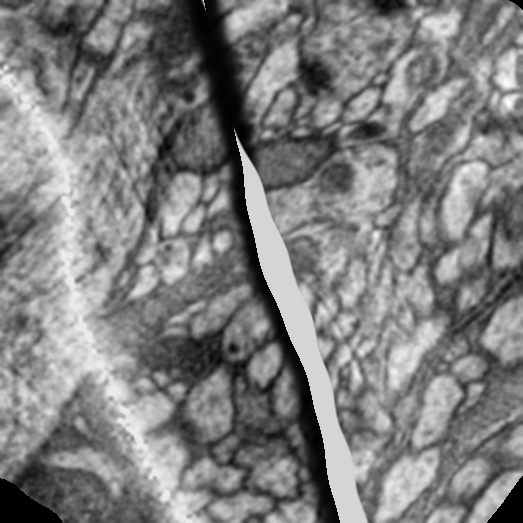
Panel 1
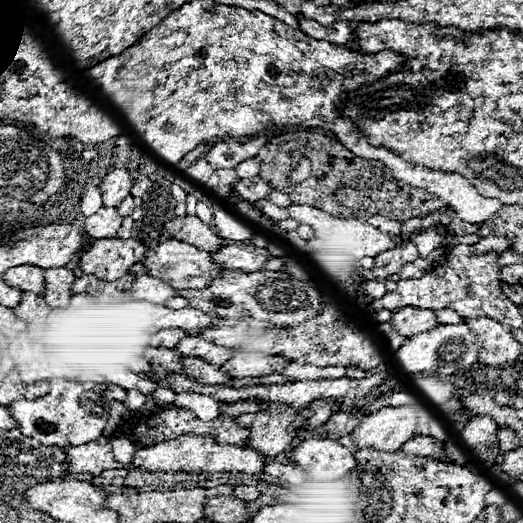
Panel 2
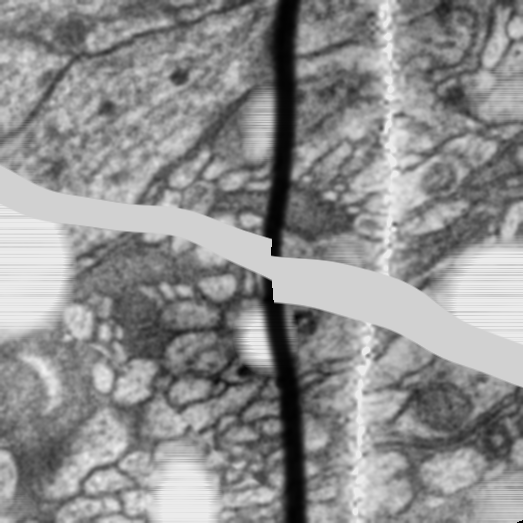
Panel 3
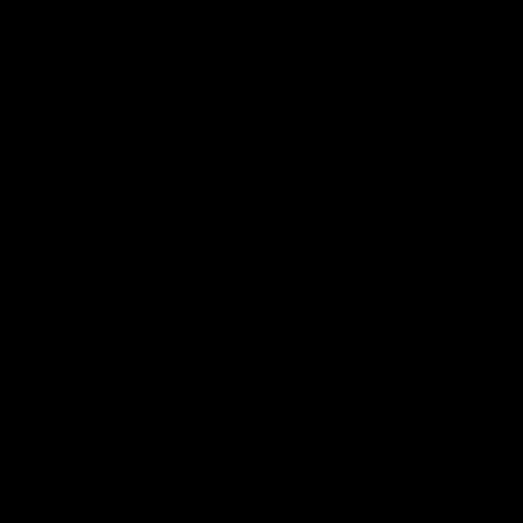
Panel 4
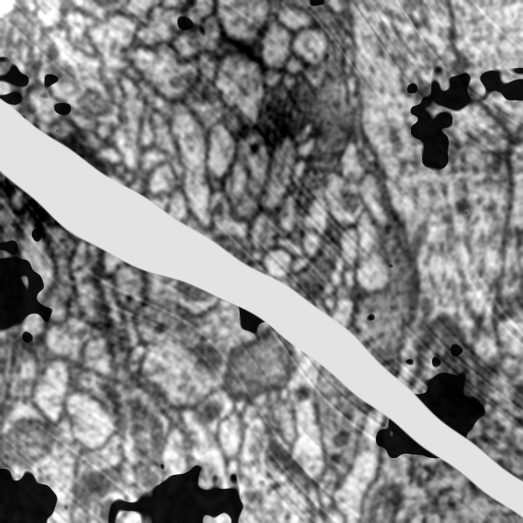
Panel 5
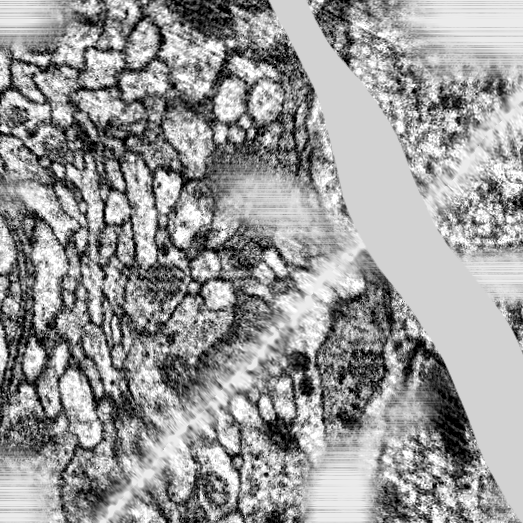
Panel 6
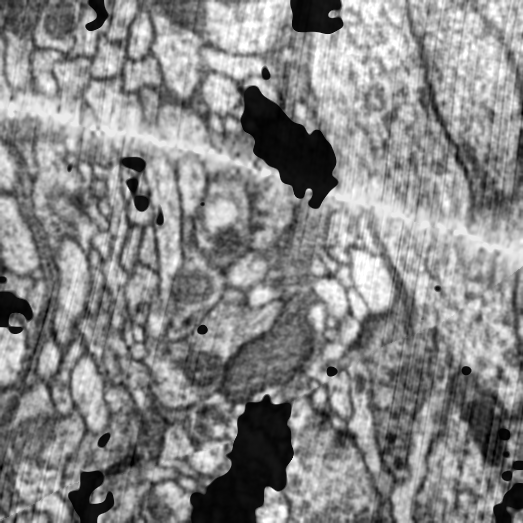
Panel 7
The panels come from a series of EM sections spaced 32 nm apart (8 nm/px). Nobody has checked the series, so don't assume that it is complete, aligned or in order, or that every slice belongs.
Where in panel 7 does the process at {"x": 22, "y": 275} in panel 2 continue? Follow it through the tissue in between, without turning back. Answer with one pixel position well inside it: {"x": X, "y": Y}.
{"x": 141, "y": 35}

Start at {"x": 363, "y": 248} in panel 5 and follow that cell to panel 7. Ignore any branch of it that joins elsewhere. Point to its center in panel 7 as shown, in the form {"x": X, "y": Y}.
{"x": 374, "y": 281}

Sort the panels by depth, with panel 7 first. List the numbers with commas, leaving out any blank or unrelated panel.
7, 6, 1, 5, 3, 2

